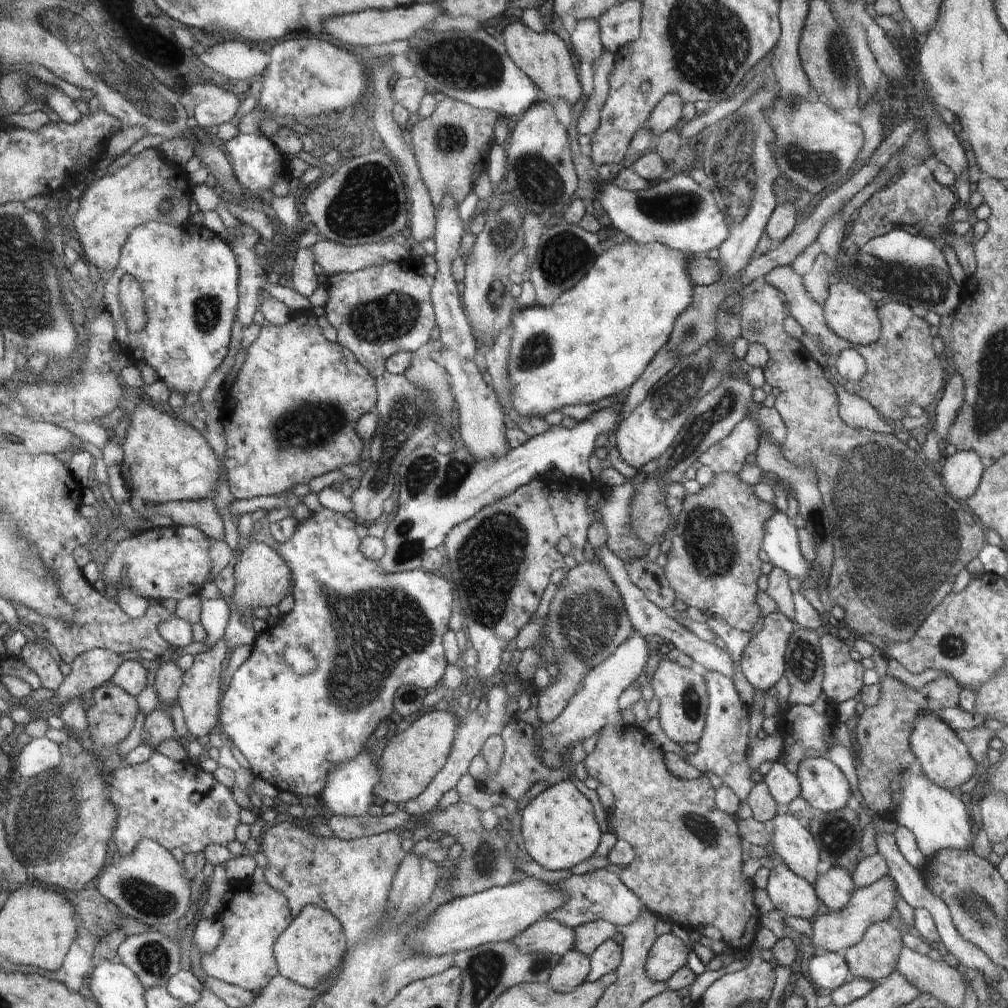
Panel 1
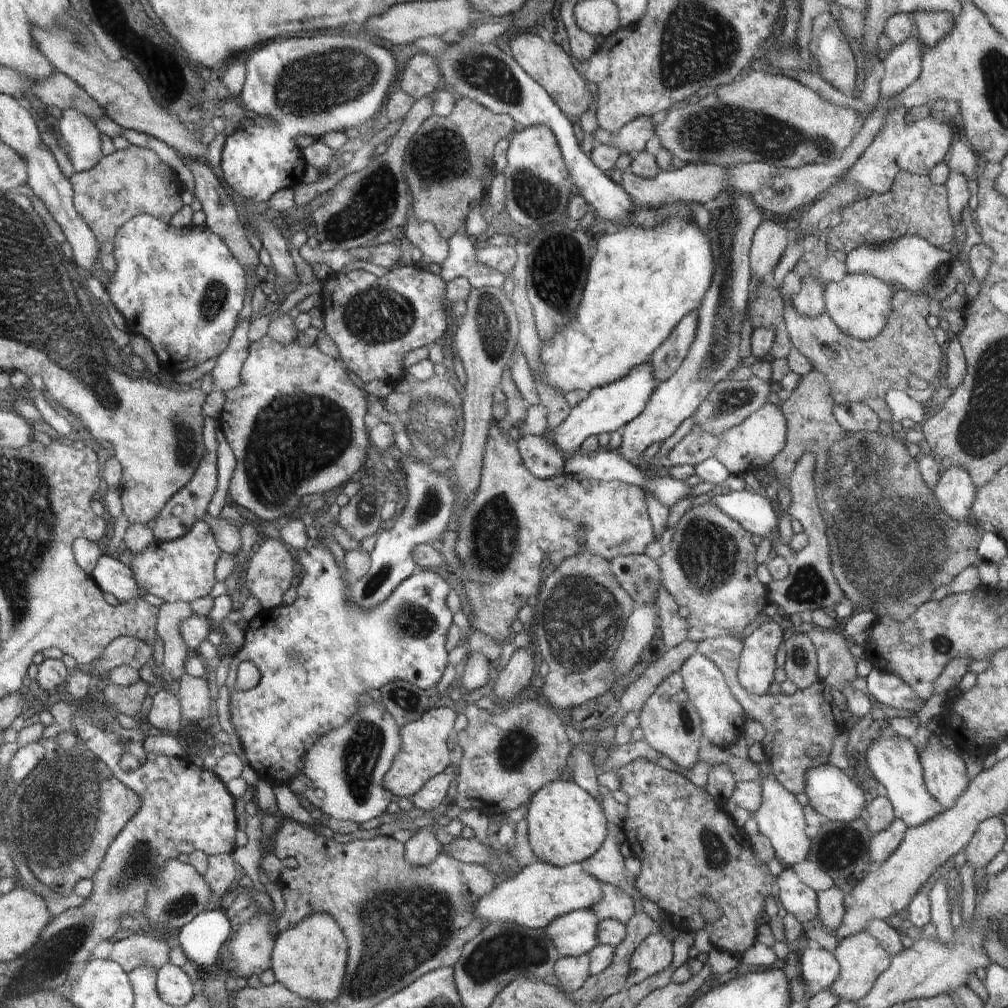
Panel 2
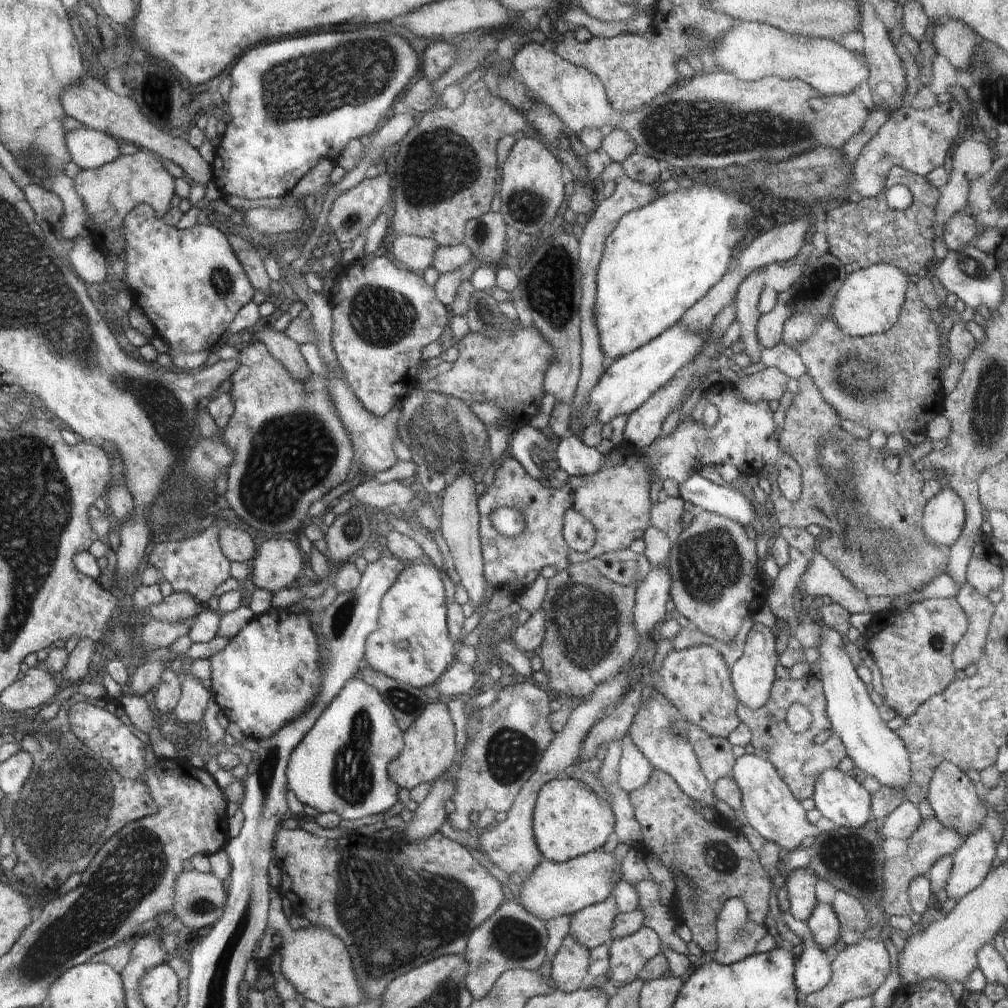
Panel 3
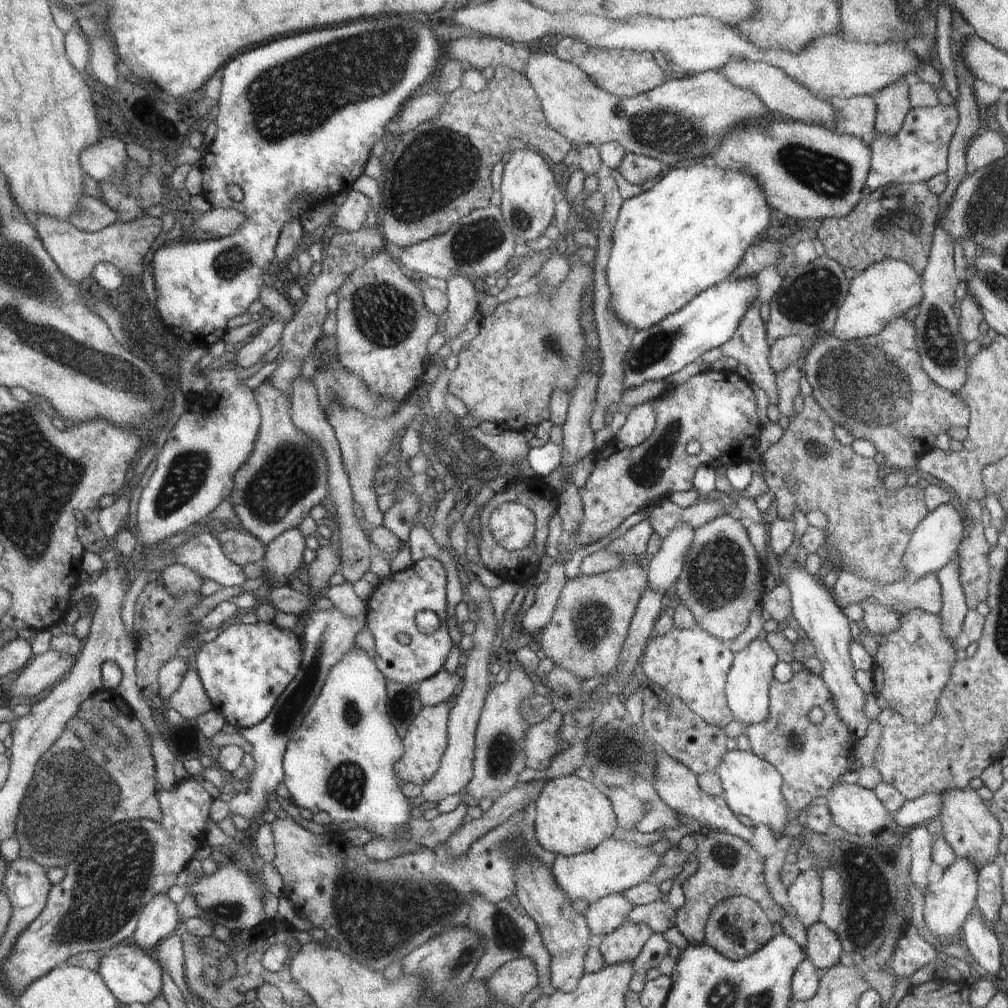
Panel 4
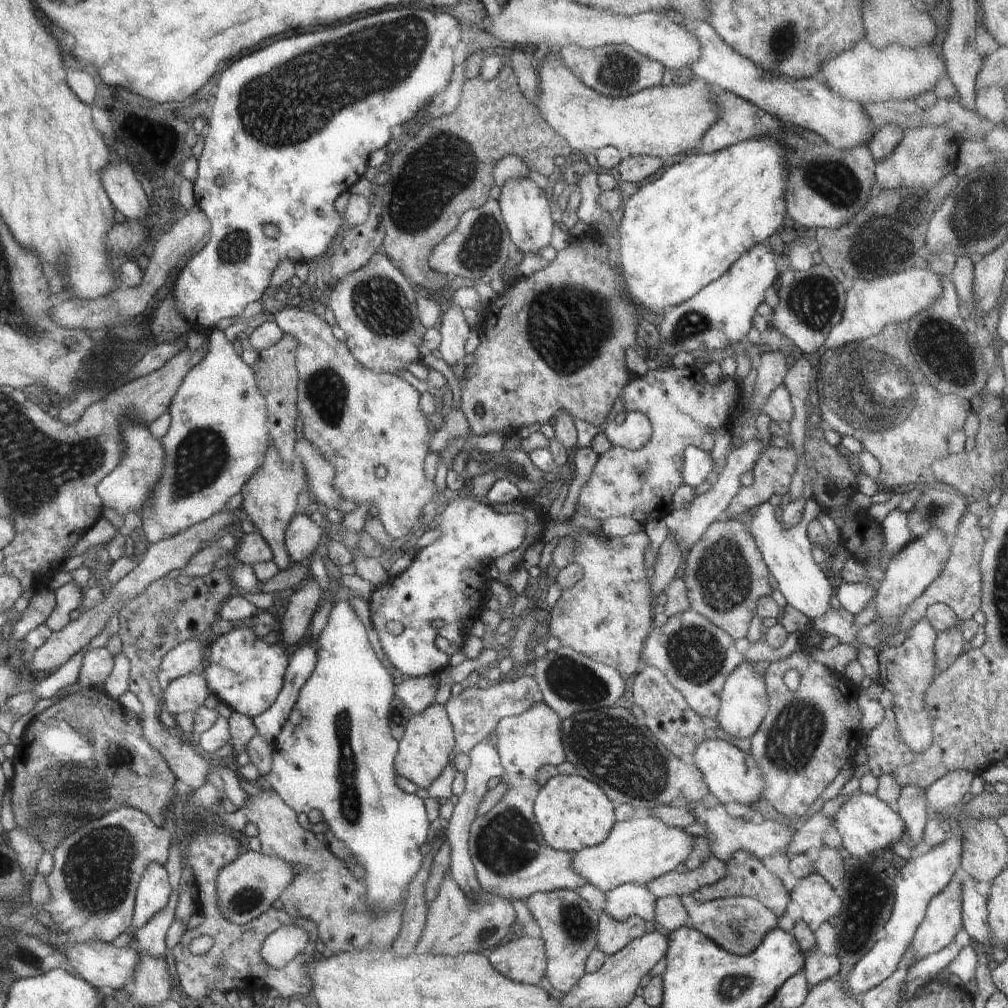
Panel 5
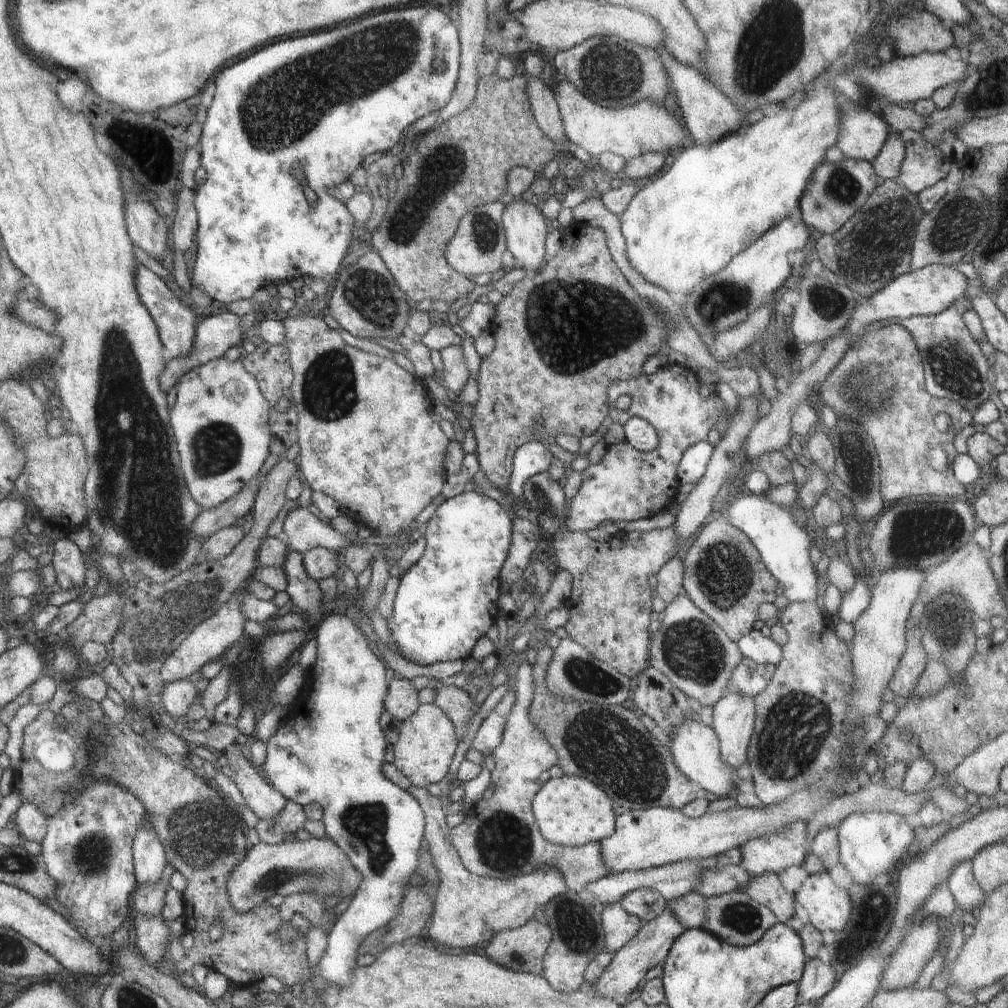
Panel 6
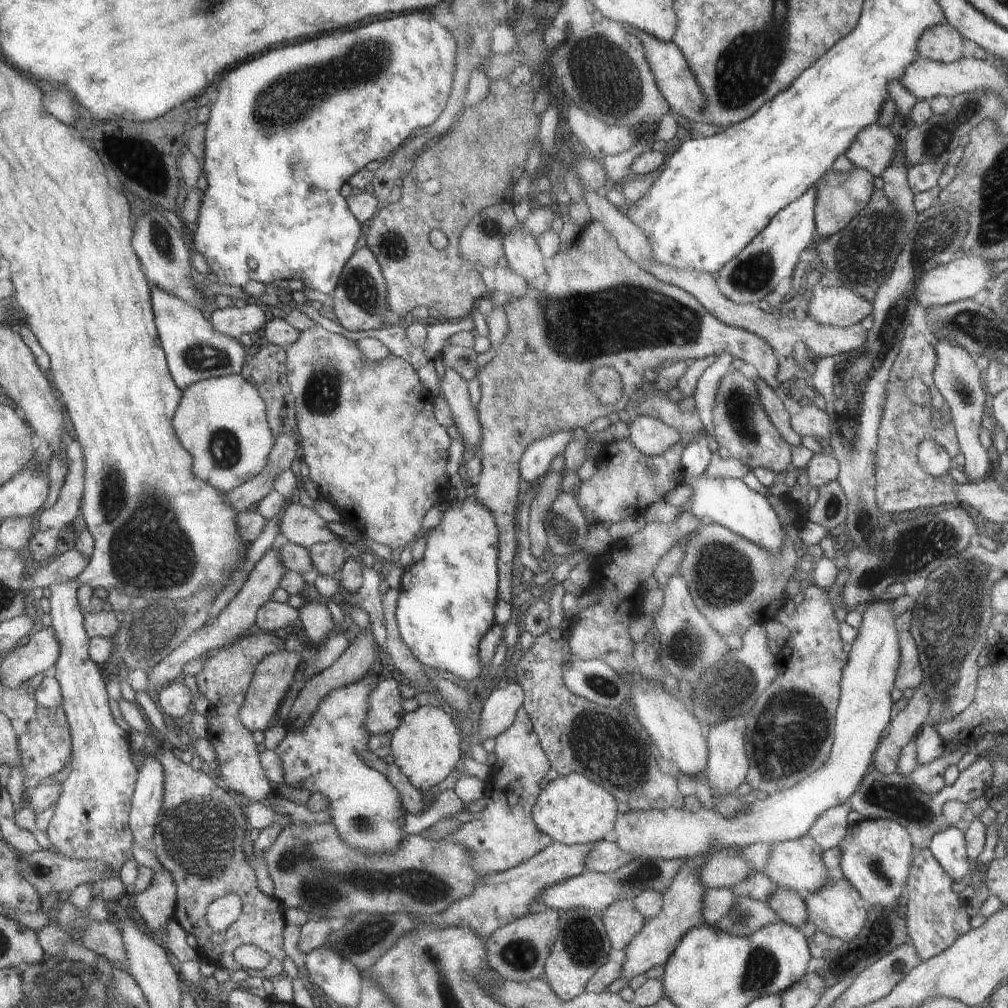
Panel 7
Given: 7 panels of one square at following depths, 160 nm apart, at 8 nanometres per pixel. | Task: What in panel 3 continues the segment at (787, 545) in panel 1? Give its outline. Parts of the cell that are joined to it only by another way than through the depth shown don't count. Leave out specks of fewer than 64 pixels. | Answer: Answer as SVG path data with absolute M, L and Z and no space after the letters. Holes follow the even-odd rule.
M571 434L555 442L558 466L569 477L596 474L603 466L605 455L598 449L584 444L580 438ZM697 473L679 484L678 497L683 502L688 500L711 513L734 519L742 526L750 526L750 521L756 516L750 501L742 493L730 487L715 484Z

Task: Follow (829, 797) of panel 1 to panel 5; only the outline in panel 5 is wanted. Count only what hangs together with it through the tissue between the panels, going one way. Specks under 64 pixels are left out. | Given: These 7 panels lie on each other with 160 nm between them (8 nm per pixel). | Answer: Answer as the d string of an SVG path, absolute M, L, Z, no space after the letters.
M855 792L848 800L838 809L832 822L842 838L842 849L847 854L856 856L860 861L869 861L881 850L892 849L893 845L900 841L906 828L902 817L884 800L879 799L876 795Z

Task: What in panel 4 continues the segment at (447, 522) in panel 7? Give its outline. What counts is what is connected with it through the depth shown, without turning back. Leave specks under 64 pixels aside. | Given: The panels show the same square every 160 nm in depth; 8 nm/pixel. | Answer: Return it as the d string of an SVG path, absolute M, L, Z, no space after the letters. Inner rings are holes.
M508 503L497 506L489 521L489 529L493 537L500 545L504 545L506 550L517 551L524 549L533 541L536 532L536 515L521 503ZM424 558L396 574L390 573L379 579L379 583L375 586L366 604L366 627L374 637L376 663L380 667L381 673L385 674L388 680L416 686L420 681L425 681L427 678L441 672L444 668L444 662L448 658L448 652L452 650L452 640L450 640L450 634L448 634L448 628L446 628L446 572L444 572L440 561L433 558ZM422 610L430 610L438 616L440 625L432 633L424 634L420 632L414 621L416 613L422 612ZM398 634L406 634L408 642L402 644L396 637Z

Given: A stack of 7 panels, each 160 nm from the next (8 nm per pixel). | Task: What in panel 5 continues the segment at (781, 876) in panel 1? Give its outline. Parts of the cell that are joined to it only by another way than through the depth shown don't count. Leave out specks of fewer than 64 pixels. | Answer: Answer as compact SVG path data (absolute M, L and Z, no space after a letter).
M811 872L799 879L789 895L800 906L802 920L813 931L840 910L840 897L818 872Z

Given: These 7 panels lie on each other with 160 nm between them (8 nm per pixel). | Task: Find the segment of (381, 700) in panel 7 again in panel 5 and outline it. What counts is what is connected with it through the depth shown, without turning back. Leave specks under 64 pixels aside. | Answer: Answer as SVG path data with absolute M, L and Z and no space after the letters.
M438 675L402 678L398 687L398 696L409 706L413 714L421 713L434 703L439 679Z

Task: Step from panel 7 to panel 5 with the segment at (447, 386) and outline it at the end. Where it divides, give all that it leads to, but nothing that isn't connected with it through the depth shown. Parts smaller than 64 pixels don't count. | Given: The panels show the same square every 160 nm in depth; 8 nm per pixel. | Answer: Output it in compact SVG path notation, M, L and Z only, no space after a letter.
M454 304L445 306L444 318L440 324L441 343L439 351L442 359L451 367L456 362L461 362L466 356L464 345L470 334L470 327L466 323L462 309Z

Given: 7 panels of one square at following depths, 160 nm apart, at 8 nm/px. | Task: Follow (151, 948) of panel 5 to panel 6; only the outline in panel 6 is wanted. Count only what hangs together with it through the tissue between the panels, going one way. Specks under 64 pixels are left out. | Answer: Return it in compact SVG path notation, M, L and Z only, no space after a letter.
M166 864L160 880L155 885L139 885L134 901L136 914L146 917L161 914L165 905L165 892L169 887L169 878L173 872L174 867Z

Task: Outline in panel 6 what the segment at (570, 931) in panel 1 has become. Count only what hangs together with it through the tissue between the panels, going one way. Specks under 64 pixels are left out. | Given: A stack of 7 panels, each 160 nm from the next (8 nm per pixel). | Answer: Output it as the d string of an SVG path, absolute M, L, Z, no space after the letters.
M637 888L624 895L620 904L626 912L648 922L664 913L667 903L657 890Z

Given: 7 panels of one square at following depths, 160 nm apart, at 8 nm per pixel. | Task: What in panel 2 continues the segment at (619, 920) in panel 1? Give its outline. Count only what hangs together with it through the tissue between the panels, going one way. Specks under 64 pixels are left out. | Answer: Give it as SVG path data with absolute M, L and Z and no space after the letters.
M604 882L601 884L605 894L597 905L591 906L591 910L597 912L599 922L614 918L620 922L628 923L637 909L633 895L625 887Z

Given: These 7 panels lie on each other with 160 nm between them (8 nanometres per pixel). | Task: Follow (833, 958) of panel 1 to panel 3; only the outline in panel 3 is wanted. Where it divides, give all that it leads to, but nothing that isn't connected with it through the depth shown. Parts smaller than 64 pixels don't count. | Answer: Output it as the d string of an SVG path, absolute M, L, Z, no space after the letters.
M820 946L805 948L796 958L795 985L802 994L822 990L832 978L831 955Z

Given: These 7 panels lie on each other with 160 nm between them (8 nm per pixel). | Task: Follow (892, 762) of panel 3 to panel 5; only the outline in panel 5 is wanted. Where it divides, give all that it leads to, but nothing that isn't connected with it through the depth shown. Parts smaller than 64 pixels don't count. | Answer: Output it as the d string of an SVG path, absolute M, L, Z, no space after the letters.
M814 498L806 501L800 522L793 527L786 528L774 517L774 506L769 501L762 503L756 513L750 517L750 532L760 549L760 554L776 579L778 590L786 598L787 604L800 610L812 622L823 617L832 607L830 596L836 591L836 582L828 575L825 566L817 565L812 559L812 544L807 535L807 527L816 519L824 508Z

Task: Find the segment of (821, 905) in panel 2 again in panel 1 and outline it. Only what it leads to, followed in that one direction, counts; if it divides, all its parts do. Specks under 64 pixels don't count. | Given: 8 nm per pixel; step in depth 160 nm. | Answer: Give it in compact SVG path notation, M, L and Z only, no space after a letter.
M830 868L826 874L817 878L814 884L822 910L840 912L854 893L853 878L844 868Z

